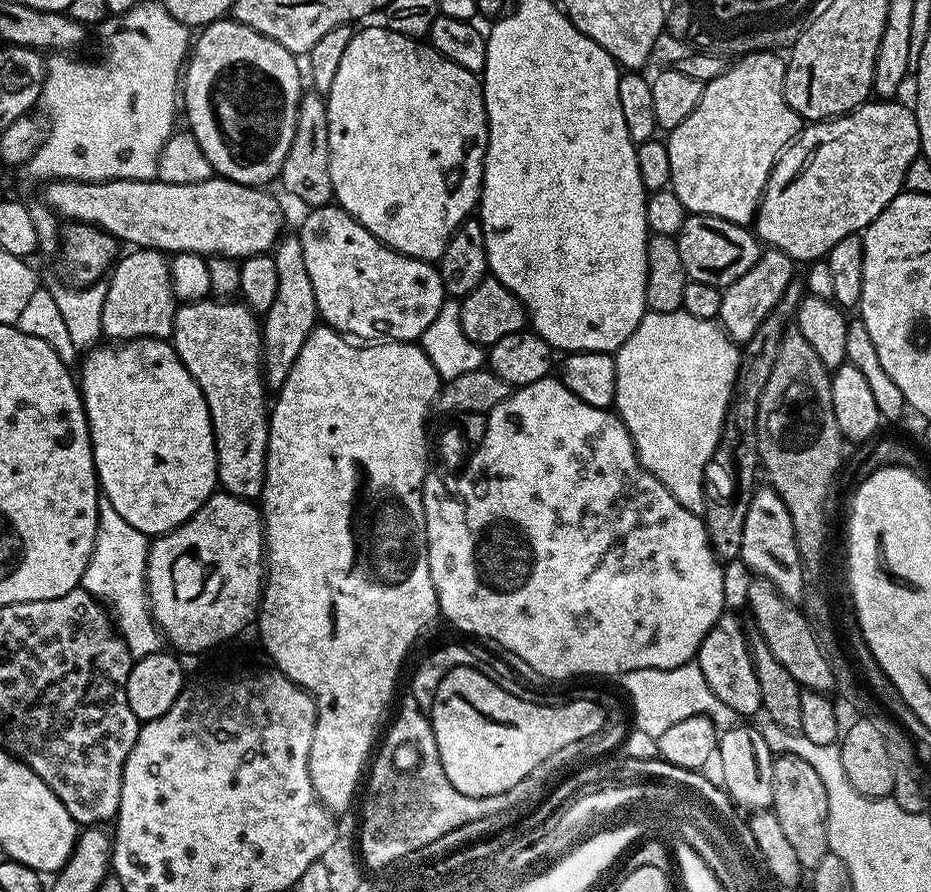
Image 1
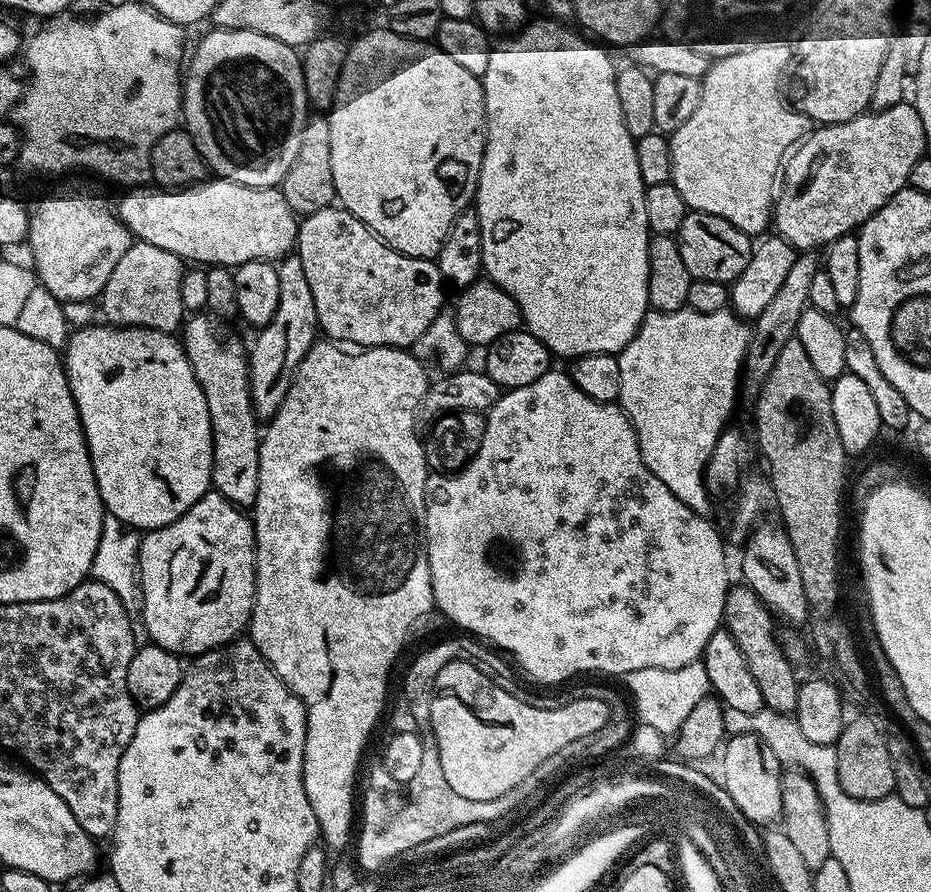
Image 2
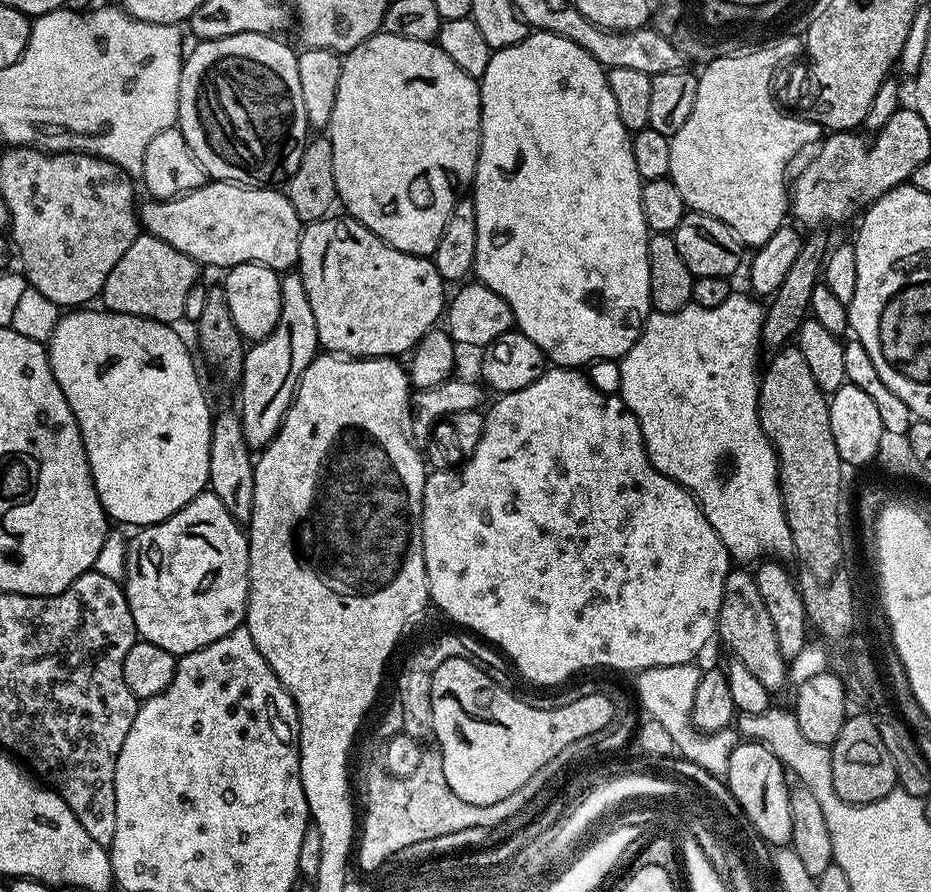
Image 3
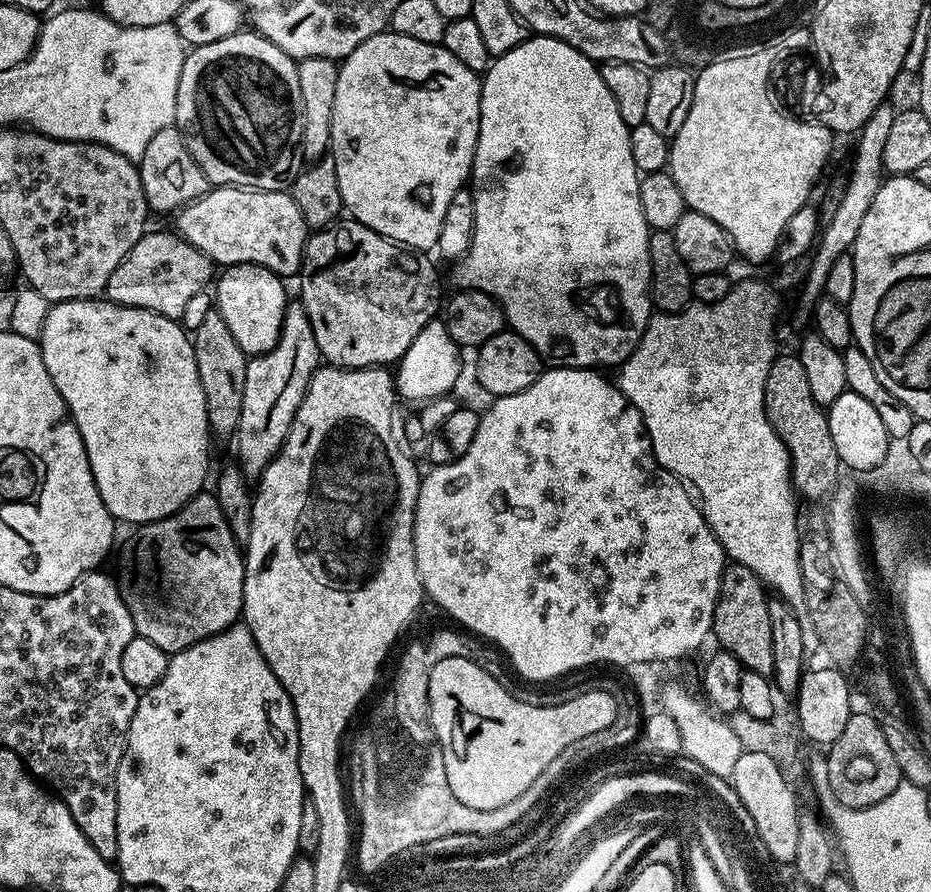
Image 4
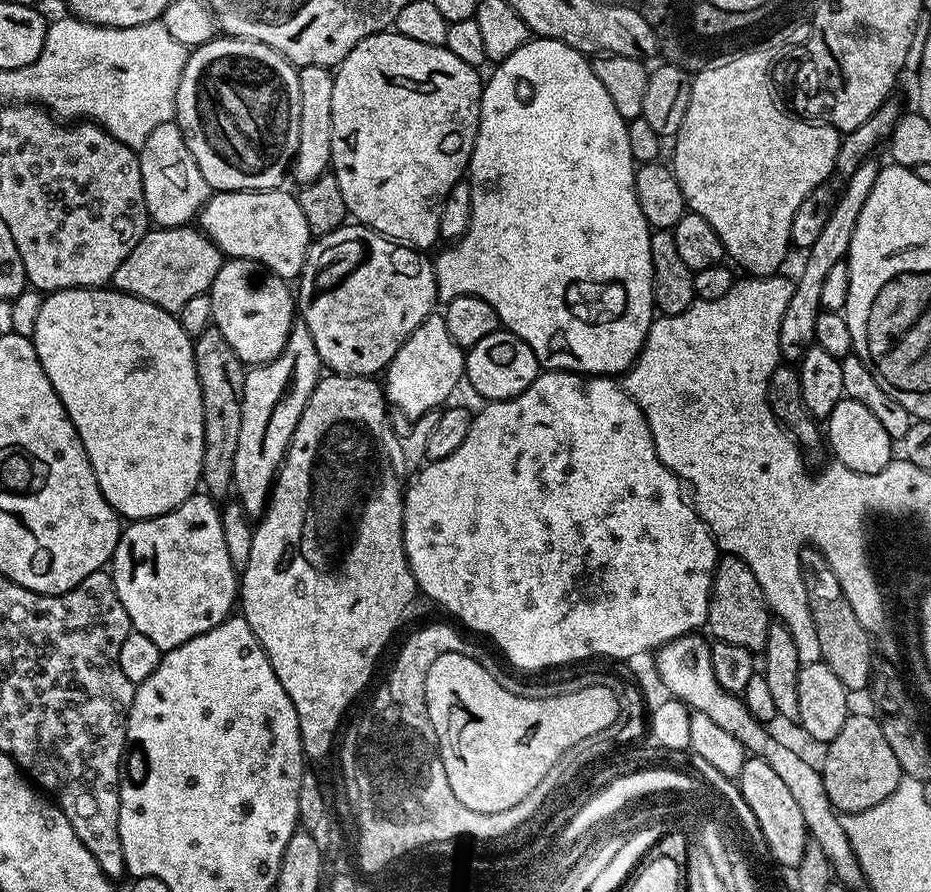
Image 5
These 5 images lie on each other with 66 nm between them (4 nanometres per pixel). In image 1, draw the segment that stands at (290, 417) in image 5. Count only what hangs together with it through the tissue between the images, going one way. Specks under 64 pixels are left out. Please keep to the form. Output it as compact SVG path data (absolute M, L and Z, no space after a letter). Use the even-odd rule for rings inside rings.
M281 235L271 253L274 266L278 266L278 294L274 294L274 306L262 316L262 371L265 385L272 390L278 390L286 382L286 374L290 374L290 366L294 366L298 350L302 350L306 338L318 324L314 282L310 282L306 271L302 242L299 235L288 235Z

